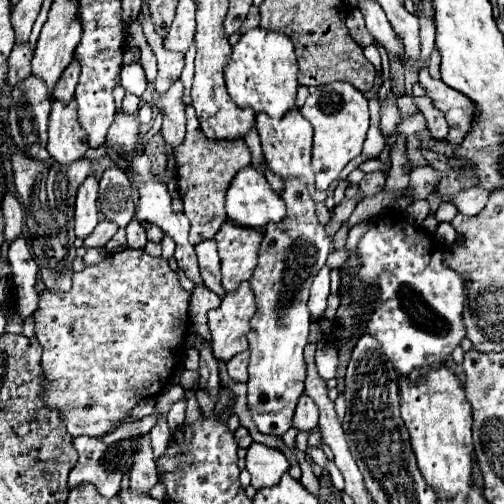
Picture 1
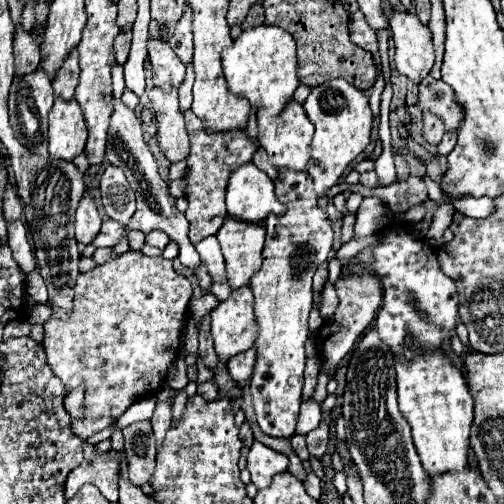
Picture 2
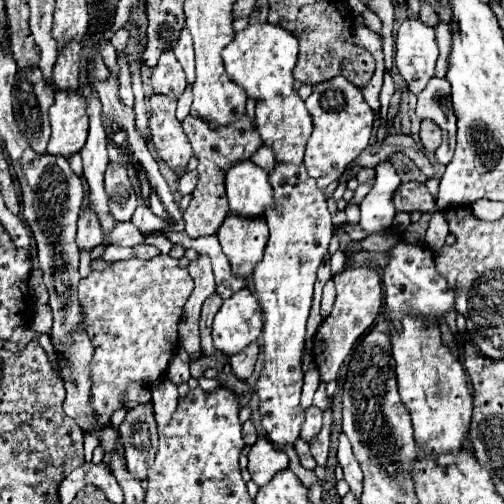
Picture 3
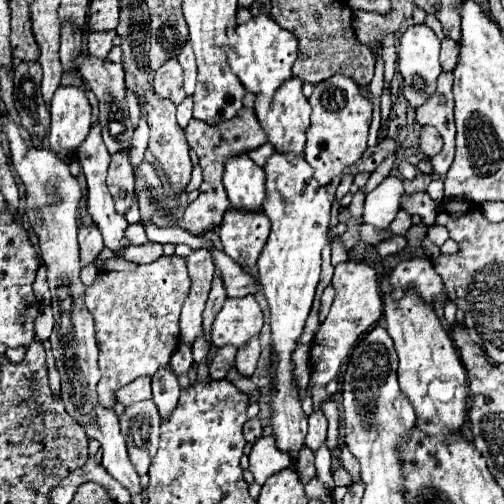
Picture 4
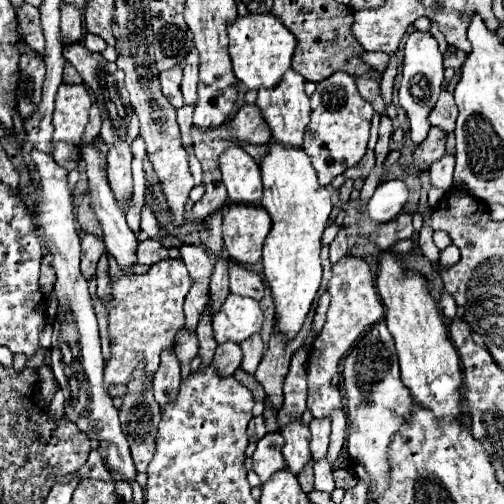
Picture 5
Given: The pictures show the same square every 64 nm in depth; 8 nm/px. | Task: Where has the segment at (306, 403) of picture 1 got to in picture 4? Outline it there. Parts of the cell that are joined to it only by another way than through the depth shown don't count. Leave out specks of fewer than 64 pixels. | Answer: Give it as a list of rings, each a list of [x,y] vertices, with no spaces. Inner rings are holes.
[[[314,412],[310,418],[308,418],[308,436],[306,436],[306,446],[316,452],[324,440],[326,440],[326,428],[328,428],[328,422],[324,418],[322,412]]]

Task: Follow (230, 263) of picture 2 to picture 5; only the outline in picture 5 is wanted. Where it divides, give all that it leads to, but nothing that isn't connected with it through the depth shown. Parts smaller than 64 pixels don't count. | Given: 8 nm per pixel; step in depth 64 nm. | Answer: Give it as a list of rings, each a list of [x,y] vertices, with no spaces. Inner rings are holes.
[[[228,204],[222,230],[230,258],[240,264],[256,264],[262,256],[262,244],[270,226],[272,220],[264,206]]]

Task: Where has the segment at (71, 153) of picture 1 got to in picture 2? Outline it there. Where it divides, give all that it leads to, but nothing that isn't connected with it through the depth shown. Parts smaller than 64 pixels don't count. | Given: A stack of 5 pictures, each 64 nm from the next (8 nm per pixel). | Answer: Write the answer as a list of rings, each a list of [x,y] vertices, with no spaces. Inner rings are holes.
[[[56,98],[50,112],[48,136],[50,136],[48,142],[50,156],[70,162],[84,152],[88,132],[86,132],[86,120],[82,108],[78,106],[76,98],[72,100]]]

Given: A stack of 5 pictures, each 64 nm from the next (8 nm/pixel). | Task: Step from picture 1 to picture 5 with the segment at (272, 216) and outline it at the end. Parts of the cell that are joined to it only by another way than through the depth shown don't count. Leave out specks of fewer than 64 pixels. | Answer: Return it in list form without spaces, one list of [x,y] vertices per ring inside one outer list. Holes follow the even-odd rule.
[[[230,144],[220,156],[222,182],[228,188],[228,198],[234,204],[260,204],[262,180],[254,158],[238,144]]]

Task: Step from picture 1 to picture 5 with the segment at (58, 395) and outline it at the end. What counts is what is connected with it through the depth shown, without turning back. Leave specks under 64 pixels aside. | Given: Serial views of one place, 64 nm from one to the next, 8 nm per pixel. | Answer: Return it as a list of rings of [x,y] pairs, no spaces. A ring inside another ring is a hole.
[[[162,260],[158,264],[150,266],[148,274],[136,274],[136,276],[122,276],[116,282],[112,282],[112,292],[114,292],[114,300],[112,302],[104,302],[106,308],[110,310],[110,338],[112,338],[112,358],[108,360],[106,368],[104,368],[104,384],[106,388],[110,384],[126,384],[134,372],[134,368],[138,366],[140,360],[146,360],[146,370],[148,372],[156,372],[158,364],[160,364],[160,352],[164,348],[170,348],[174,344],[174,336],[180,328],[184,328],[184,298],[190,290],[192,282],[188,276],[188,270],[184,266],[182,260]]]

